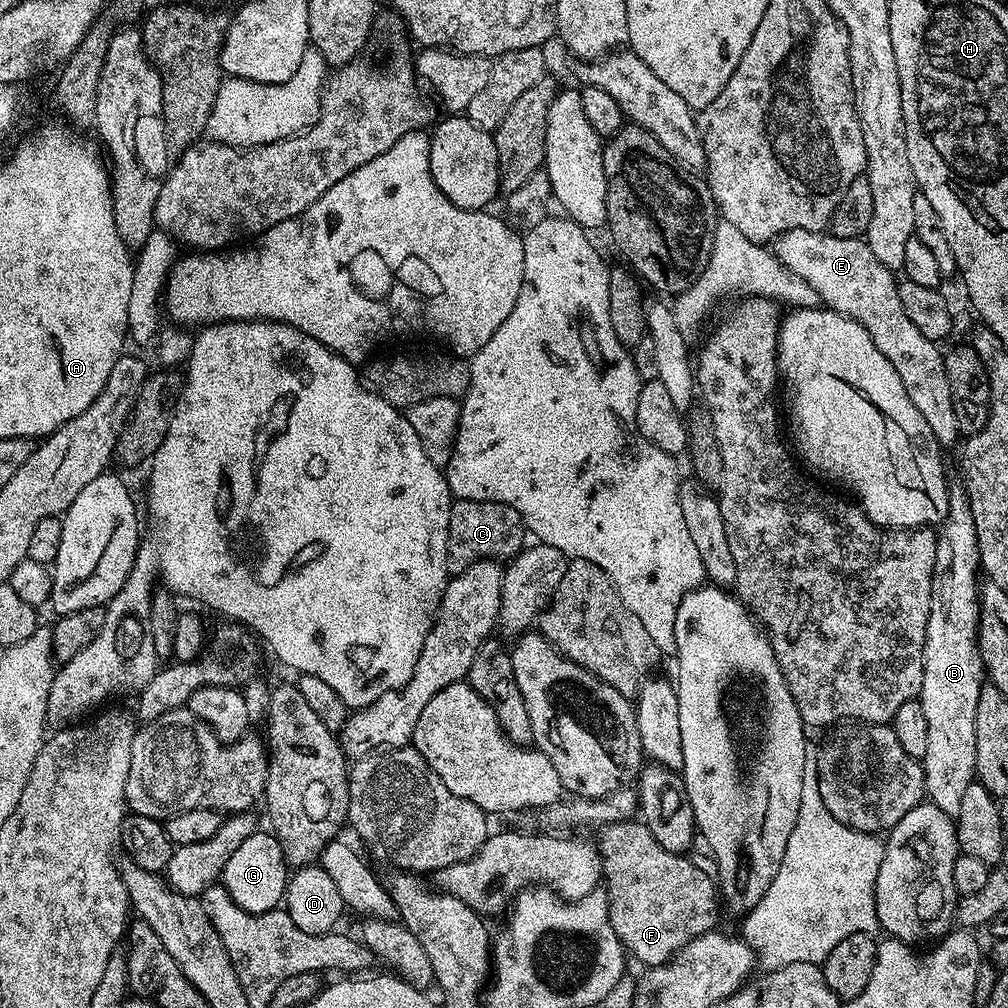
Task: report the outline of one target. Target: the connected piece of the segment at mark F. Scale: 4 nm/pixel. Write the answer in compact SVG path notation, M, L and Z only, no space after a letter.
M639 819L605 824L599 829L598 847L602 861L602 884L608 898L608 917L614 934L624 943L625 953L632 956L645 969L657 968L681 952L689 942L702 934L713 931L718 908L718 884L712 880L687 855L662 850L654 834Z

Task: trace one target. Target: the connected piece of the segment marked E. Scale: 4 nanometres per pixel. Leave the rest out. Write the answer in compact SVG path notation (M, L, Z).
M790 230L771 241L770 249L786 267L814 286L823 303L833 312L840 312L858 322L874 338L874 346L890 358L890 366L898 370L910 402L918 414L926 418L926 426L941 446L948 446L962 434L958 430L958 417L954 415L954 402L950 398L950 382L946 382L944 352L937 341L928 340L914 322L910 322L902 298L898 298L898 280L893 269L882 266L863 239L838 238L824 232Z

